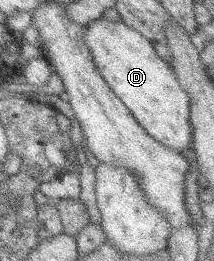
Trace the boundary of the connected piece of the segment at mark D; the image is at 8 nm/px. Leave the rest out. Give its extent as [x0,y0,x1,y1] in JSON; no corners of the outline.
[83,17,193,152]

